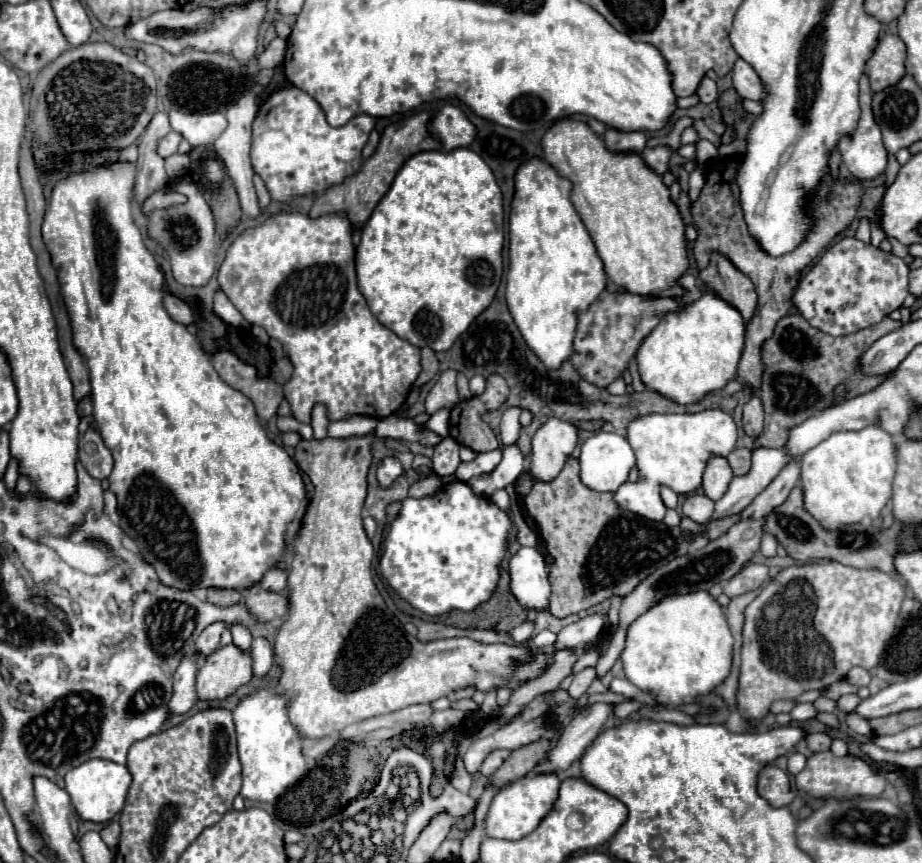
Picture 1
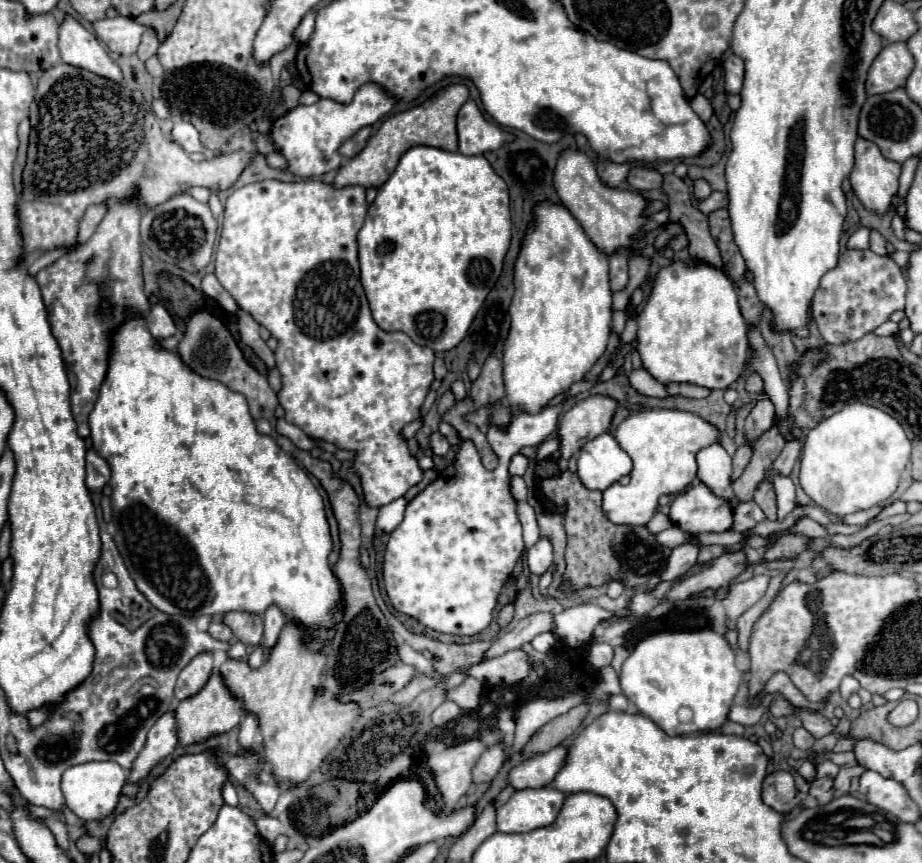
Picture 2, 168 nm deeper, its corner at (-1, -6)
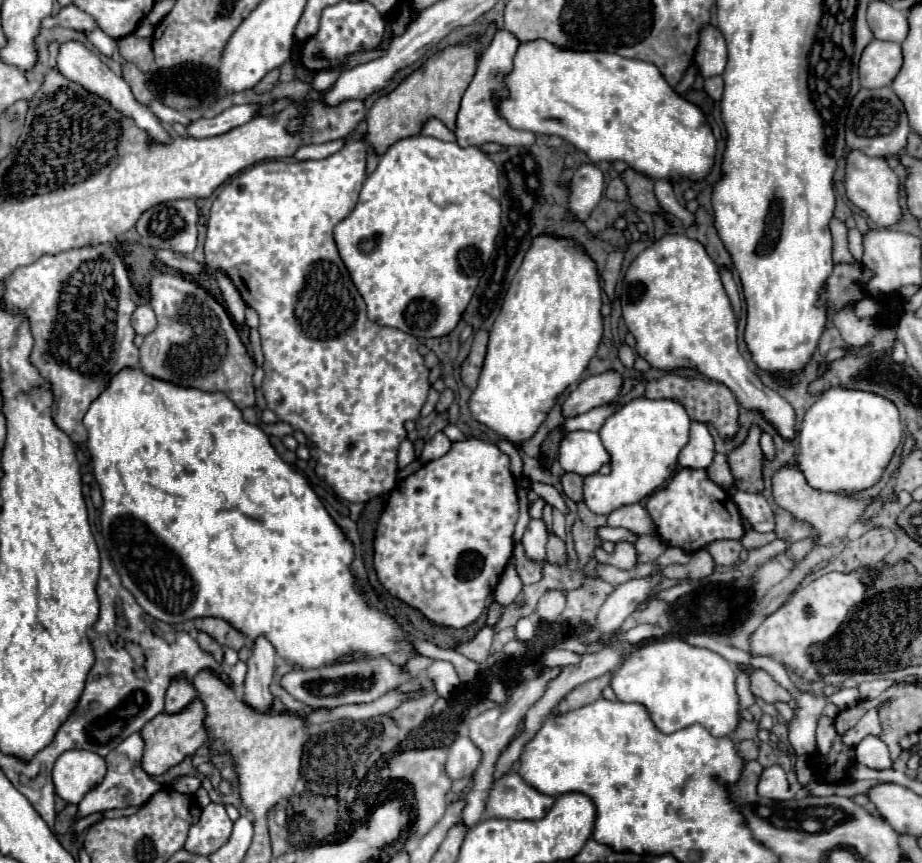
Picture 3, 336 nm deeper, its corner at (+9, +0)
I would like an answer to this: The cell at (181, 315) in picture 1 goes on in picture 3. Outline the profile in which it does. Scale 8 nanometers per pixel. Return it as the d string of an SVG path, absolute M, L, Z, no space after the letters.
M137 306L135 312L131 314L131 326L141 336L153 332L155 324L157 324L157 320L155 320L153 310L149 310L149 306Z

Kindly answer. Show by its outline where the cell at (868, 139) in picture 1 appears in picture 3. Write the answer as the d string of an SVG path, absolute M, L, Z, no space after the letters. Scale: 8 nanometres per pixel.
M851 150L847 154L847 198L861 208L871 222L875 222L879 228L893 228L903 218L903 210L899 206L899 176L887 166L883 158L869 158L867 154L861 154L859 150Z

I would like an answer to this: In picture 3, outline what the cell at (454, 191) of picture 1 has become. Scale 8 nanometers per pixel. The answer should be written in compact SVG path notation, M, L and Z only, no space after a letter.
M409 136L409 138L397 140L393 146L389 146L387 152L379 158L375 172L369 174L367 180L363 182L355 210L343 222L339 222L333 232L339 256L345 262L353 284L357 286L359 294L363 296L363 300L367 304L369 318L381 326L391 326L391 328L403 330L407 334L413 334L415 338L437 338L437 336L449 334L457 326L461 314L465 312L465 308L479 284L479 278L485 272L489 256L495 250L495 238L499 234L499 218L501 218L499 198L501 198L501 192L499 192L497 166L493 164L493 160L487 154L483 154L475 146L461 148L457 142L443 142L443 140L437 140L431 136Z

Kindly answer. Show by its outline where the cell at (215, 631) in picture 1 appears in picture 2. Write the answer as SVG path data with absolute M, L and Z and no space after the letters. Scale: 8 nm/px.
M211 652L197 654L191 660L191 664L187 664L179 674L175 686L175 700L185 700L197 694L205 686L207 678L211 676L211 670L213 670L213 654Z

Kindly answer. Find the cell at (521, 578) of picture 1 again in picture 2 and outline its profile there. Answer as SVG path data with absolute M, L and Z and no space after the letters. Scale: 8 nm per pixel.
M539 540L535 546L527 550L527 566L531 574L545 574L553 562L553 548L549 540Z

